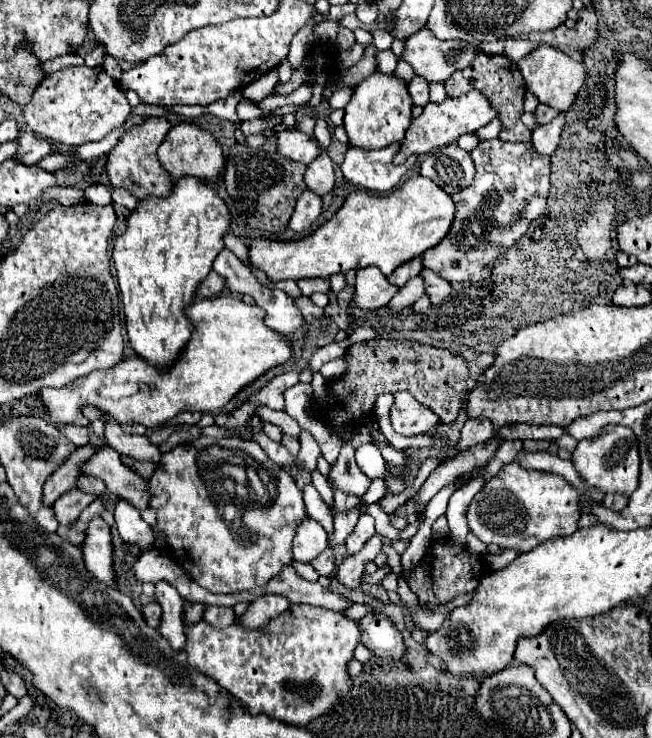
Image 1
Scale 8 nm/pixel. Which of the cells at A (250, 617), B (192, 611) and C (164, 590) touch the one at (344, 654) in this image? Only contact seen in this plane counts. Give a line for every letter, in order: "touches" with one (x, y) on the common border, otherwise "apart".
A: touches (264, 625)
B: touches (194, 623)
C: touches (185, 637)

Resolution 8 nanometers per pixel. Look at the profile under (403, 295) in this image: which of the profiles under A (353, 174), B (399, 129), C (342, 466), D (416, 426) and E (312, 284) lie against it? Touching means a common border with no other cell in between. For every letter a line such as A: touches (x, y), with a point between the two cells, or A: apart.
A: apart
B: apart
C: apart
D: apart
E: apart

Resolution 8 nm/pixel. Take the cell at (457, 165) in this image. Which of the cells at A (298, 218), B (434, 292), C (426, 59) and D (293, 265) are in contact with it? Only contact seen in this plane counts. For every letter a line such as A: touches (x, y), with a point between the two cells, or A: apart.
A: apart
B: apart
C: apart
D: touches (435, 183)

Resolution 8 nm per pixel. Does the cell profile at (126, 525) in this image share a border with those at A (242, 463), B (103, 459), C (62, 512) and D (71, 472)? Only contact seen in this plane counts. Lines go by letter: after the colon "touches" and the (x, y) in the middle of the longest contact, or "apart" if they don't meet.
A: touches (152, 533)
B: touches (130, 503)
C: apart
D: apart

